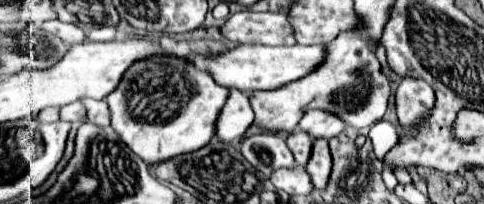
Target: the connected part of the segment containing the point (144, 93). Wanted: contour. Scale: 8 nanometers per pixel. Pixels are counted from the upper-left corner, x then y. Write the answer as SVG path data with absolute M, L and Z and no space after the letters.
M154 56L132 64L116 90L106 96L106 102L112 112L112 128L122 142L148 166L156 166L156 162L206 146L214 136L214 120L226 96L228 90L224 86L218 86L210 74L196 70L182 58Z

